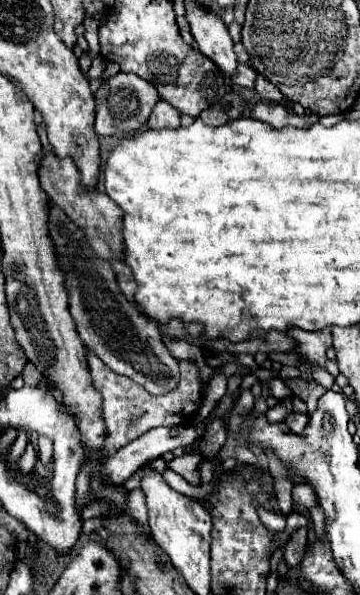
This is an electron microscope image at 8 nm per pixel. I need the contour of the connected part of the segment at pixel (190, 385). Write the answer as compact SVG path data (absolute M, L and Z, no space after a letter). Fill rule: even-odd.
M88 354L88 368L94 380L94 388L104 398L104 420L106 420L106 446L102 450L102 456L116 454L122 446L132 442L134 438L142 436L144 432L156 428L156 426L180 426L184 420L192 418L198 406L202 404L202 382L198 378L198 368L192 362L180 362L180 384L176 390L164 394L164 396L152 396L142 386L136 386L130 378L124 378L120 374L114 374L104 366L104 362ZM134 416L140 416L134 420Z

